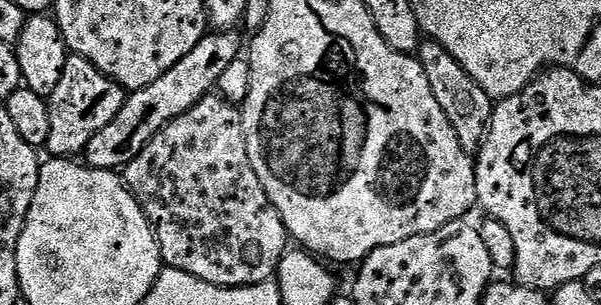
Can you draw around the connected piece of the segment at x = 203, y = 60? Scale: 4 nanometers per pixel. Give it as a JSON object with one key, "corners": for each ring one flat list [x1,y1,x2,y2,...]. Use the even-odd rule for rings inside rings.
{"corners":[[215,30,204,36,201,43,193,46,177,66,165,70,157,82,148,88,136,88,128,95,125,106,105,126,105,130,97,130,91,136,89,146,85,149,85,160,90,167,106,168,108,170,122,170,127,167,141,150,152,140,166,124,173,122,173,118,181,118,185,110,193,110,201,98,212,95,216,91,221,74,233,66,235,60,240,59,245,48,245,40,238,36,235,30]]}

